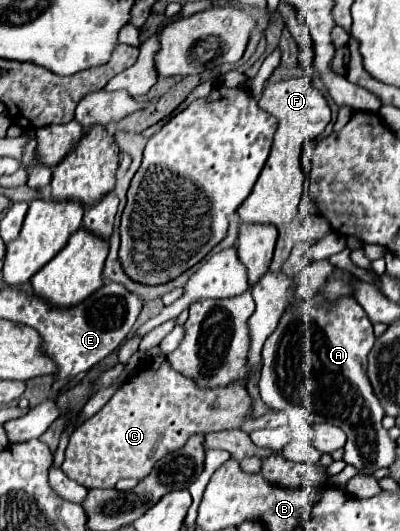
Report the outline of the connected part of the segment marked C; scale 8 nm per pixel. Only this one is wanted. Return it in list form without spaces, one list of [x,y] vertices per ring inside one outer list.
[[[167,361],[157,373],[143,367],[99,413],[87,419],[71,435],[61,469],[69,479],[87,489],[113,489],[119,479],[143,479],[149,475],[161,457],[183,447],[195,433],[223,429],[241,429],[249,433],[249,423],[255,423],[257,429],[257,419],[247,419],[249,411],[251,397],[241,385],[199,389],[191,379],[173,371]]]

